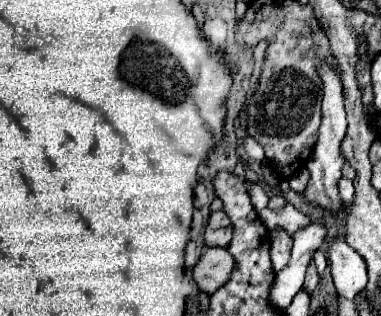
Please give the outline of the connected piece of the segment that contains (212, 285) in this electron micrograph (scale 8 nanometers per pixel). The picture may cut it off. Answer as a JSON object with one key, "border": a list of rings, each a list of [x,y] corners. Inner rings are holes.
{"border":[[[208,248],[194,266],[194,280],[204,292],[214,294],[230,278],[232,268],[236,268],[236,262],[226,248]]]}

